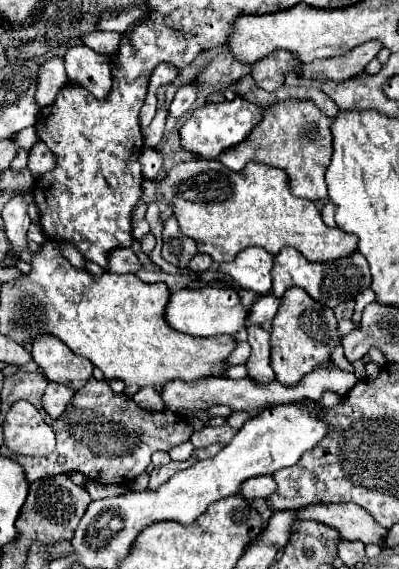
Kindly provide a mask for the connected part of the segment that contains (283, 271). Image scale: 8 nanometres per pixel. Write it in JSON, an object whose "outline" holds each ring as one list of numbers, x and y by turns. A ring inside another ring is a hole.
{"outline":[[285,247,275,257,275,263,273,263,273,289,271,289,271,293,281,297,281,295,285,295,285,291,289,287,303,287,313,299,317,299,319,303,333,309,341,301,355,299,355,295,365,291,369,287,369,283,371,283,369,265,361,253,353,253,351,257,339,259,335,263,311,263,305,257,301,257,301,253,297,249]]}

